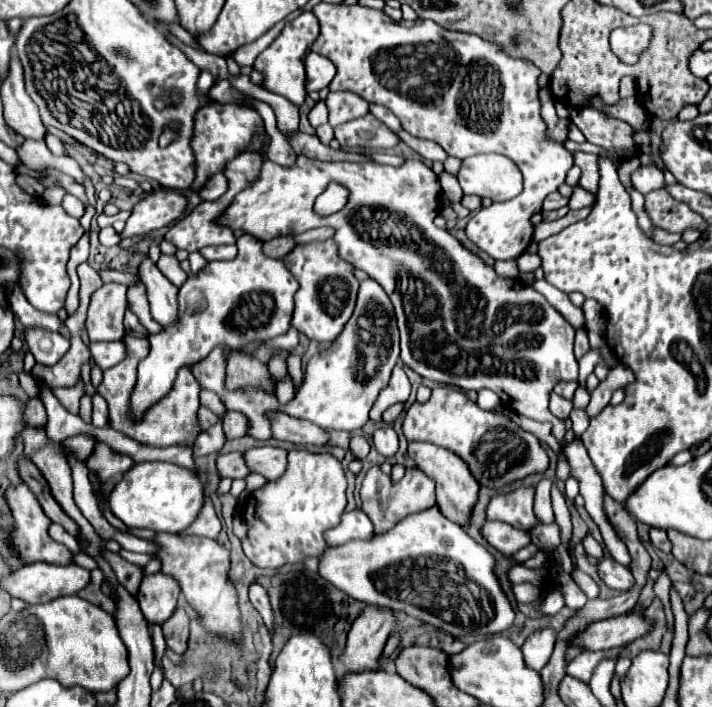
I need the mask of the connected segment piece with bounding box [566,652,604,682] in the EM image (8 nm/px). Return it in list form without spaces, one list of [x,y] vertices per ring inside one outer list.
[[[582,652],[580,656],[576,656],[576,658],[568,664],[566,672],[570,672],[570,674],[576,676],[576,678],[580,678],[582,682],[588,682],[590,676],[592,676],[594,666],[602,660],[602,656],[604,656],[602,652]]]

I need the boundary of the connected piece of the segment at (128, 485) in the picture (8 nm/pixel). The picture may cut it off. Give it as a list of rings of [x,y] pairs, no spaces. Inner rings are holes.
[[[170,462],[134,464],[108,494],[108,506],[126,526],[178,534],[198,516],[204,498],[204,476]]]

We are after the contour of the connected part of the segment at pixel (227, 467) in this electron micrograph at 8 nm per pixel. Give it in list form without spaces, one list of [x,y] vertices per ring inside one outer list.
[[[230,452],[230,454],[220,454],[216,460],[218,466],[218,474],[220,478],[244,478],[250,474],[250,470],[244,464],[244,458],[240,456],[240,452]]]

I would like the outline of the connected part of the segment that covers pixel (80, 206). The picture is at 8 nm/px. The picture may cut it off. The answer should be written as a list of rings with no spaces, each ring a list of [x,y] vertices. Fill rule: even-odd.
[[[64,196],[64,200],[62,200],[62,208],[64,208],[70,216],[76,216],[76,218],[82,218],[84,212],[86,212],[84,202],[78,200],[76,196]]]

